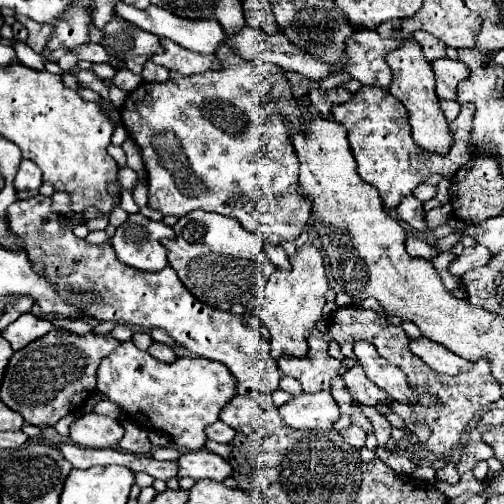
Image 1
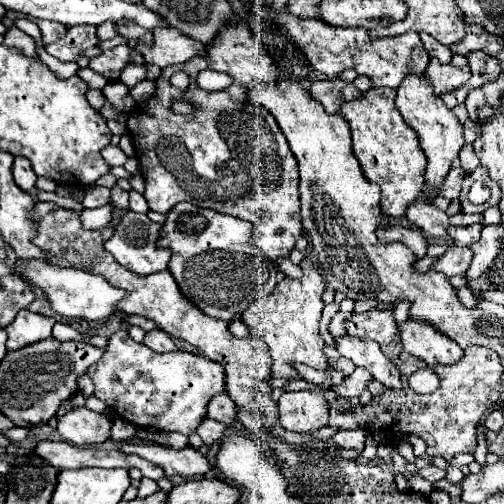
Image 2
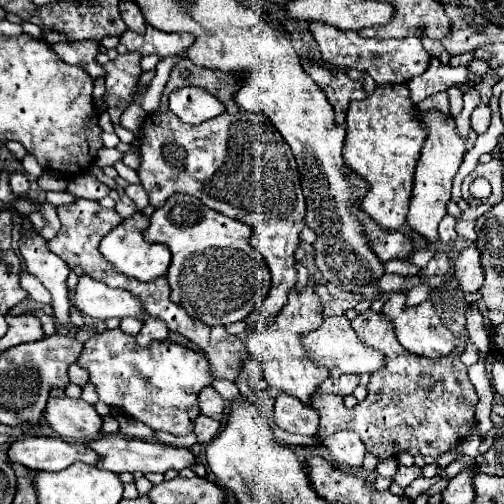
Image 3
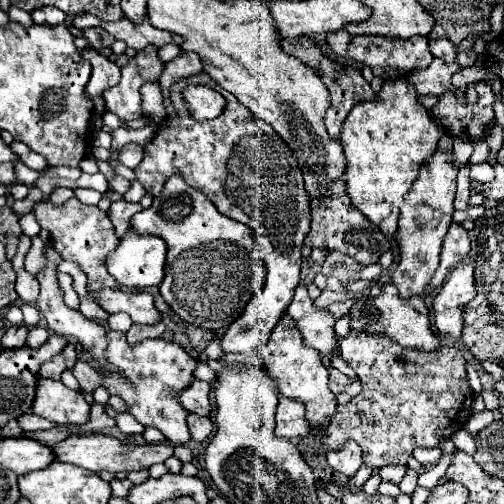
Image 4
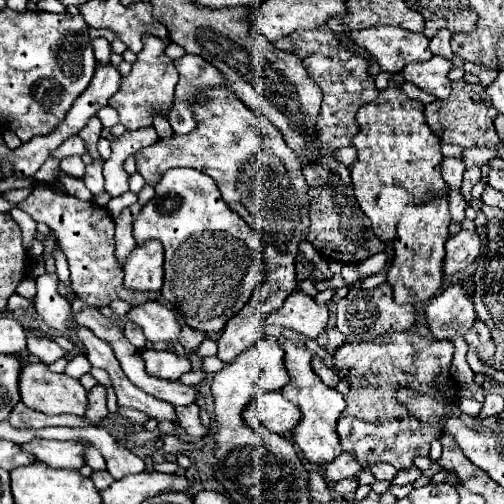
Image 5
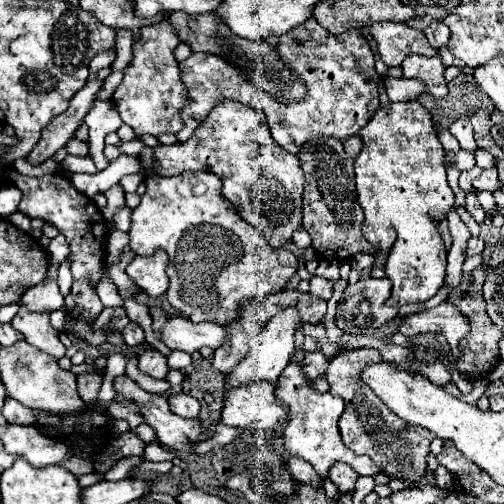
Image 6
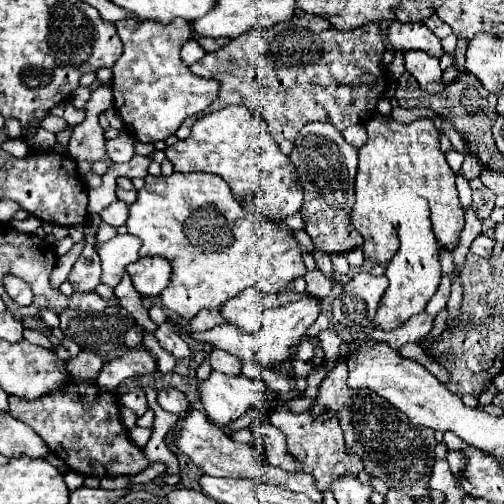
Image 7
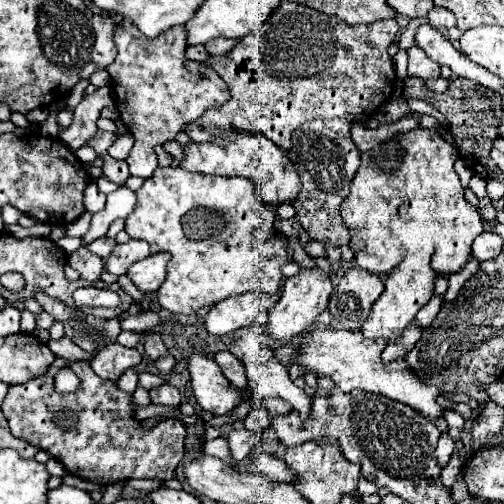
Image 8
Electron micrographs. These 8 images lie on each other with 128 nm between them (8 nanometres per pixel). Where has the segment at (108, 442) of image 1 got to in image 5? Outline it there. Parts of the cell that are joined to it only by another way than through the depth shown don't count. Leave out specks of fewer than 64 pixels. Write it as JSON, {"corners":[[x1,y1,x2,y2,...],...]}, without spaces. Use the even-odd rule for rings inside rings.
{"corners":[[24,350,20,352,20,356,24,358,24,368,20,372,20,396,22,402,36,410,36,412,44,412,44,414,74,414,74,416,84,416,86,412,86,390,82,388,82,384,74,378,68,378,66,374,54,374,50,372,48,364,44,362,36,362,32,364,28,360,30,352]]}

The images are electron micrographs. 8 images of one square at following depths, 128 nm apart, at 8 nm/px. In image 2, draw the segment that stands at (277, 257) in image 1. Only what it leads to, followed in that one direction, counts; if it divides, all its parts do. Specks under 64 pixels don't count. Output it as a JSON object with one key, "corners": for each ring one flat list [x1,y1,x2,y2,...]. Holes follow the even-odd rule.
{"corners":[[282,258,282,260,276,260,278,262,278,268,288,276,288,278,298,278,302,272,300,272,300,266,292,264,290,258]]}

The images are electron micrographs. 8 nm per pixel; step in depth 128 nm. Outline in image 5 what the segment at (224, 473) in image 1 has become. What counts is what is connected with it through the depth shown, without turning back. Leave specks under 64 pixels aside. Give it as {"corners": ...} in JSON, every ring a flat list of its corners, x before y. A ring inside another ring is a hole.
{"corners":[[32,440,22,446,26,452,32,452,40,462,52,468,82,468,86,464,82,442,60,442,60,440]]}

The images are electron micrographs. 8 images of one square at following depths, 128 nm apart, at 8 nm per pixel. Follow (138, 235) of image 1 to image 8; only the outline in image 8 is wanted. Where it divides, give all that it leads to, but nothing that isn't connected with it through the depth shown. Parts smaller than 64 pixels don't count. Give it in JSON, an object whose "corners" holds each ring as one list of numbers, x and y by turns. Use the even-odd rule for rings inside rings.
{"corners":[[152,254,128,268,128,278,136,284,142,292,156,292,160,284,166,280,166,264,170,256,164,254]]}

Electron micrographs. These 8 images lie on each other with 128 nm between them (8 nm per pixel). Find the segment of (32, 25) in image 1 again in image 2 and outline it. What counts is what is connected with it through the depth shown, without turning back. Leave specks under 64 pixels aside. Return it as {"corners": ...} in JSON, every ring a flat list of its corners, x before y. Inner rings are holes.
{"corners":[[38,20,36,24,38,24,40,32,42,32,42,42,44,42,44,44,56,42,56,40,60,40,60,38,66,34,66,26,64,26,64,24,58,24,58,22]]}

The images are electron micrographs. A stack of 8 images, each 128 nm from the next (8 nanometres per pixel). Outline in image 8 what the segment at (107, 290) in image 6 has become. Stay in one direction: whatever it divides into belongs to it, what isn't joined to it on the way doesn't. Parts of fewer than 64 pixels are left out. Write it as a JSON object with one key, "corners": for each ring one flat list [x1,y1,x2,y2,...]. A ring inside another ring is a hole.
{"corners":[[128,240,124,244,116,244,106,260,106,270,114,276,122,276,126,274,130,264,144,260,148,254,150,254,148,242,144,240]]}

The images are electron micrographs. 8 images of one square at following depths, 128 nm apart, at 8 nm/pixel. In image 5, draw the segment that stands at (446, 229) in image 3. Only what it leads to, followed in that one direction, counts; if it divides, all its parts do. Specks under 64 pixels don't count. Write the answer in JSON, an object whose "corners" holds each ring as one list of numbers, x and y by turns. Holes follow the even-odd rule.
{"corners":[[460,230,458,234,450,234,450,238,444,244,446,256,444,256,444,276,456,274,470,266,474,258,480,254,480,238,476,232]]}

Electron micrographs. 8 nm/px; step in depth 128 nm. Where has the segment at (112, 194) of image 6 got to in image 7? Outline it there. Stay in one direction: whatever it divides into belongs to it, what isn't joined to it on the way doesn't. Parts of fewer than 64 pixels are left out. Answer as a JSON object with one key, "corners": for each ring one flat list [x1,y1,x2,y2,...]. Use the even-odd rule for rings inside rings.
{"corners":[[116,200,116,202,112,202,108,208,104,208,104,210,100,212,100,218,102,218,104,222,112,224,114,228,118,228,118,226,122,226,122,224,126,222,126,218,128,218,128,206,126,206,122,200]]}

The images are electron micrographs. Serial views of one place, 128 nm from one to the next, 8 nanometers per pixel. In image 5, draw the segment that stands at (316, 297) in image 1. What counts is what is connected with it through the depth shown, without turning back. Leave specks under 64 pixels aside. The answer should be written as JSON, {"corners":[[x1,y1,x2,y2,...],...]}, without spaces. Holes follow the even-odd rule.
{"corners":[[278,340,278,344,284,350,284,364,286,364,286,372,290,376,290,382,280,392,302,410,302,420,294,428,292,440,312,464,324,466,324,464,332,462,334,458,338,458,342,452,338,434,336,434,336,420,342,414,342,410,346,408,346,402,344,402,342,394,324,386,322,380,316,376,316,372,312,370,312,352,306,348,306,344,302,344,302,342,294,344,288,340]]}

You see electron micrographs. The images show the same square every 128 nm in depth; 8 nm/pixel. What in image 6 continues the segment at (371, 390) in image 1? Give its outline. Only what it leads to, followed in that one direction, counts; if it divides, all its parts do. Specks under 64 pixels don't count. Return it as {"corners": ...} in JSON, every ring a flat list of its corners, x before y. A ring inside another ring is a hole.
{"corners":[[312,352,312,354,304,356,302,366,304,366,304,372,310,380,318,380,318,378,324,378,324,372,328,368,328,360,322,352]]}

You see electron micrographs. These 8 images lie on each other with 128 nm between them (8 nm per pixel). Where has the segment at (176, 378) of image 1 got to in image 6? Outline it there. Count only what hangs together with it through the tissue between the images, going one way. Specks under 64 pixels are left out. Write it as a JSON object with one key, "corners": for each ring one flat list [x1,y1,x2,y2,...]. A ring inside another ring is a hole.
{"corners":[[146,350,142,354,142,372,150,374,152,378,166,378,168,374,168,362,166,356,160,354,158,350]]}

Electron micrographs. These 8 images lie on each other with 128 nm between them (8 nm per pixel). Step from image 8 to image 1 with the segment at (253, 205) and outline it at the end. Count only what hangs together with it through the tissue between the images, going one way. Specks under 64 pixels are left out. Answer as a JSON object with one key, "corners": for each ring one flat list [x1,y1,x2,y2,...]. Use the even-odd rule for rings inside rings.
{"corners":[[196,210,182,216,174,232,176,240,166,242,170,266,190,292,212,308,230,310,234,304,246,306,254,296,264,292,270,274,276,270,262,248,262,238,242,228,234,218]]}

